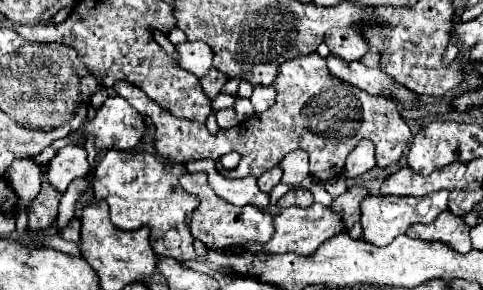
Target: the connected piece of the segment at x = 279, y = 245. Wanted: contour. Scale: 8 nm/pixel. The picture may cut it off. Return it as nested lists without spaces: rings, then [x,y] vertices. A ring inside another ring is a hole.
[[[312,204],[310,208],[284,208],[282,214],[278,214],[274,218],[274,226],[276,226],[276,232],[274,232],[270,242],[266,242],[266,244],[248,244],[244,248],[250,250],[250,252],[258,252],[258,250],[270,252],[270,254],[296,252],[300,256],[308,256],[320,246],[320,242],[326,242],[328,238],[340,234],[346,224],[344,224],[342,216],[332,212],[328,206]]]

